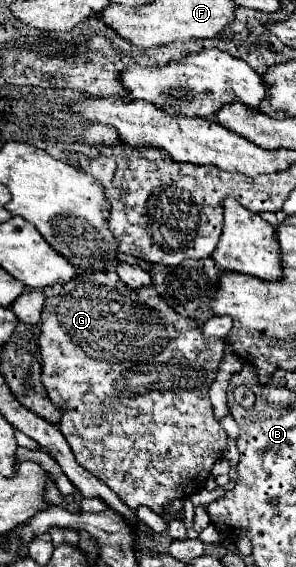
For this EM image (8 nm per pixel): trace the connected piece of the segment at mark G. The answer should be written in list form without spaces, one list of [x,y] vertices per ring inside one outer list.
[[[116,271],[80,273],[64,283],[60,295],[46,299],[40,329],[42,383],[48,397],[64,409],[58,429],[82,467],[102,479],[130,509],[146,505],[160,515],[174,499],[204,489],[212,465],[228,447],[228,433],[216,421],[208,397],[224,339],[204,337],[200,323],[168,307],[152,285],[130,289]]]

